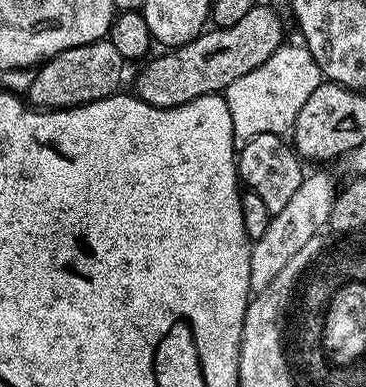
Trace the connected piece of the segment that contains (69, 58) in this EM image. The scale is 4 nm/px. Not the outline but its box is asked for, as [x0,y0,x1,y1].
[26,41,125,110]

